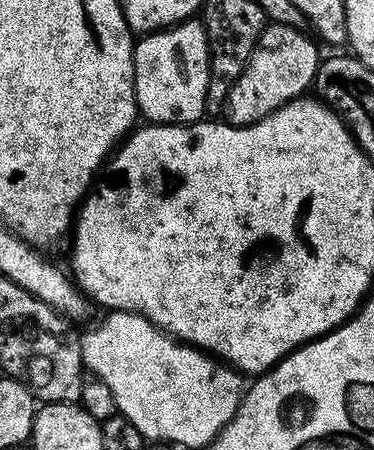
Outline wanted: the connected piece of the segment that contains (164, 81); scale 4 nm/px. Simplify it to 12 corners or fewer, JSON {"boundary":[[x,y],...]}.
{"boundary":[[133,48],[142,119],[206,117],[210,48]]}

